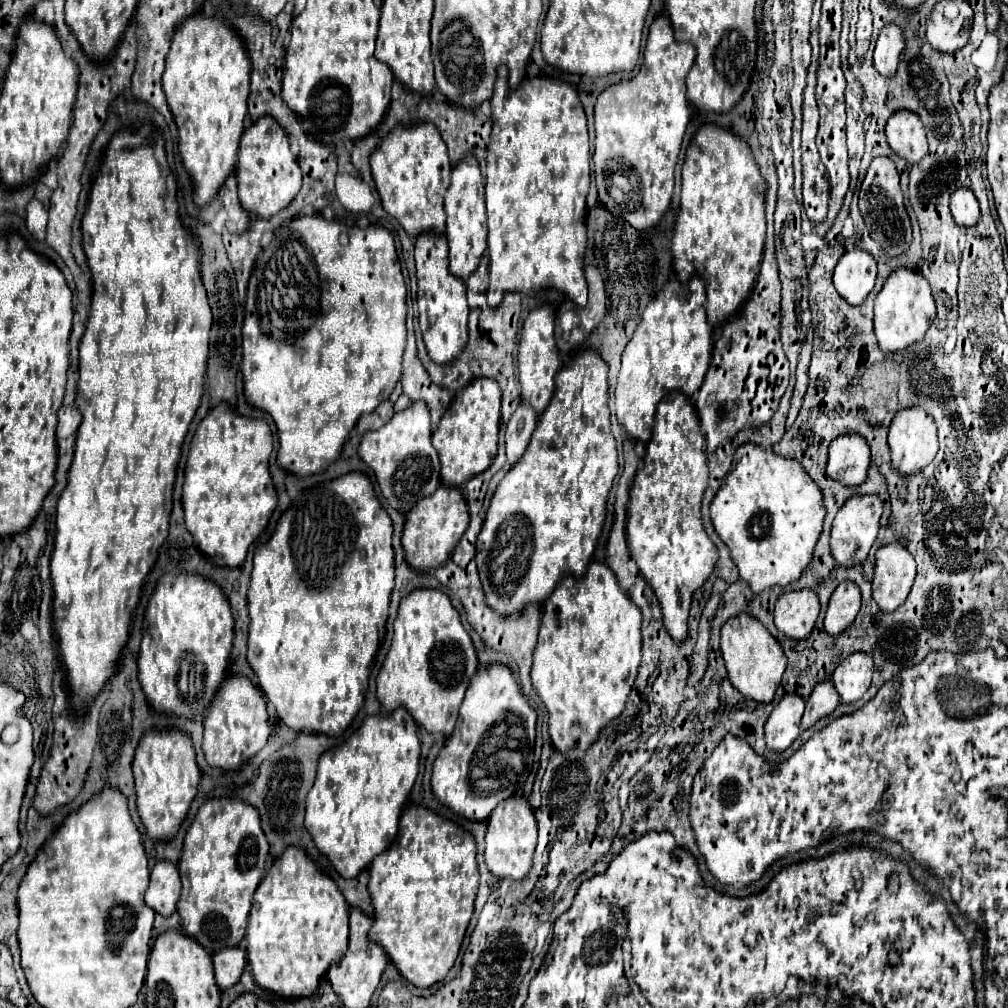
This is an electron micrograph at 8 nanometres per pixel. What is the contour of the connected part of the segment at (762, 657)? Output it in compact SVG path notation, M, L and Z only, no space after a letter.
M740 614L736 618L730 618L722 626L722 636L720 636L720 652L728 670L728 680L730 684L744 696L752 698L754 702L770 704L774 698L774 692L780 684L780 678L786 670L786 656L776 642L776 638L760 626L752 616Z

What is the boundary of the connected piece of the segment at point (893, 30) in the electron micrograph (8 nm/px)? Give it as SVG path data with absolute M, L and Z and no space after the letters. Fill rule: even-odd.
M886 26L878 40L876 40L876 50L874 50L874 68L886 76L892 78L898 70L898 60L900 52L904 50L904 38L902 32L896 26Z

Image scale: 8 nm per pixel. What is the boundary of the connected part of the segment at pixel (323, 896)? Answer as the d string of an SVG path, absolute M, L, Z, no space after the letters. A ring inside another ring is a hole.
M288 846L260 882L246 930L248 962L256 984L282 998L310 996L328 966L348 946L350 906L336 882L322 874L302 848Z

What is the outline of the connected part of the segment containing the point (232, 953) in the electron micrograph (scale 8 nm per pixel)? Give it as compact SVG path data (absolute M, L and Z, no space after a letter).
M238 946L222 948L222 950L214 952L212 960L214 960L216 982L218 982L220 990L226 990L240 980L244 966L246 966L246 952Z

